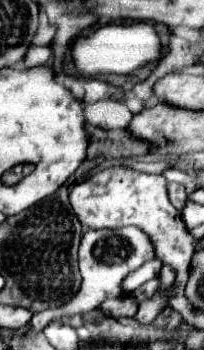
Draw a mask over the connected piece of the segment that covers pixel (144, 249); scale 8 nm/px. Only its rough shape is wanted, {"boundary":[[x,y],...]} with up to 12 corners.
{"boundary":[[135,226],[87,230],[81,290],[34,314],[32,331],[123,296],[127,274],[155,258]]}

